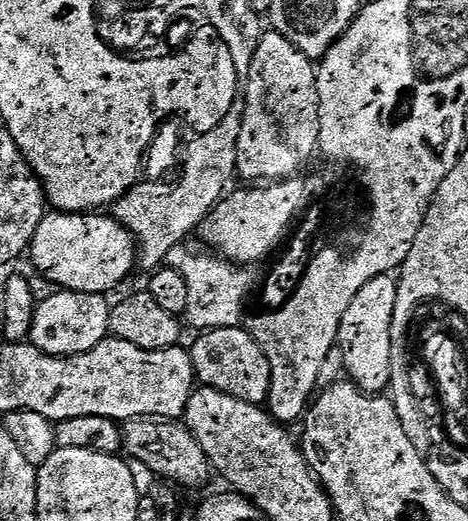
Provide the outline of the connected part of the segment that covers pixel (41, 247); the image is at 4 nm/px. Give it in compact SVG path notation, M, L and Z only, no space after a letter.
M48 212L39 222L35 223L34 233L30 238L30 246L32 242L32 262L53 282L53 287L63 288L66 290L77 290L79 294L103 294L107 295L108 290L112 290L128 273L132 270L132 265L136 262L136 242L132 239L132 234L120 222L115 222L112 218L107 218L104 212Z

